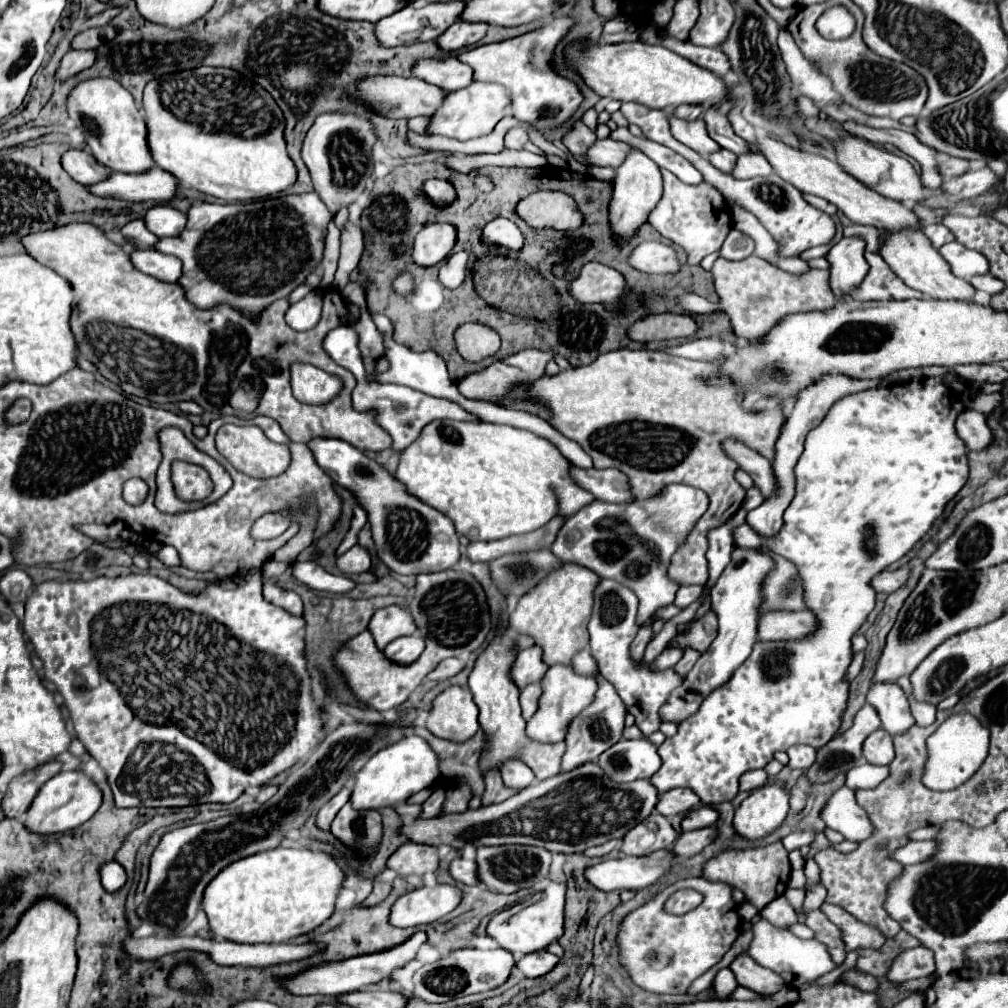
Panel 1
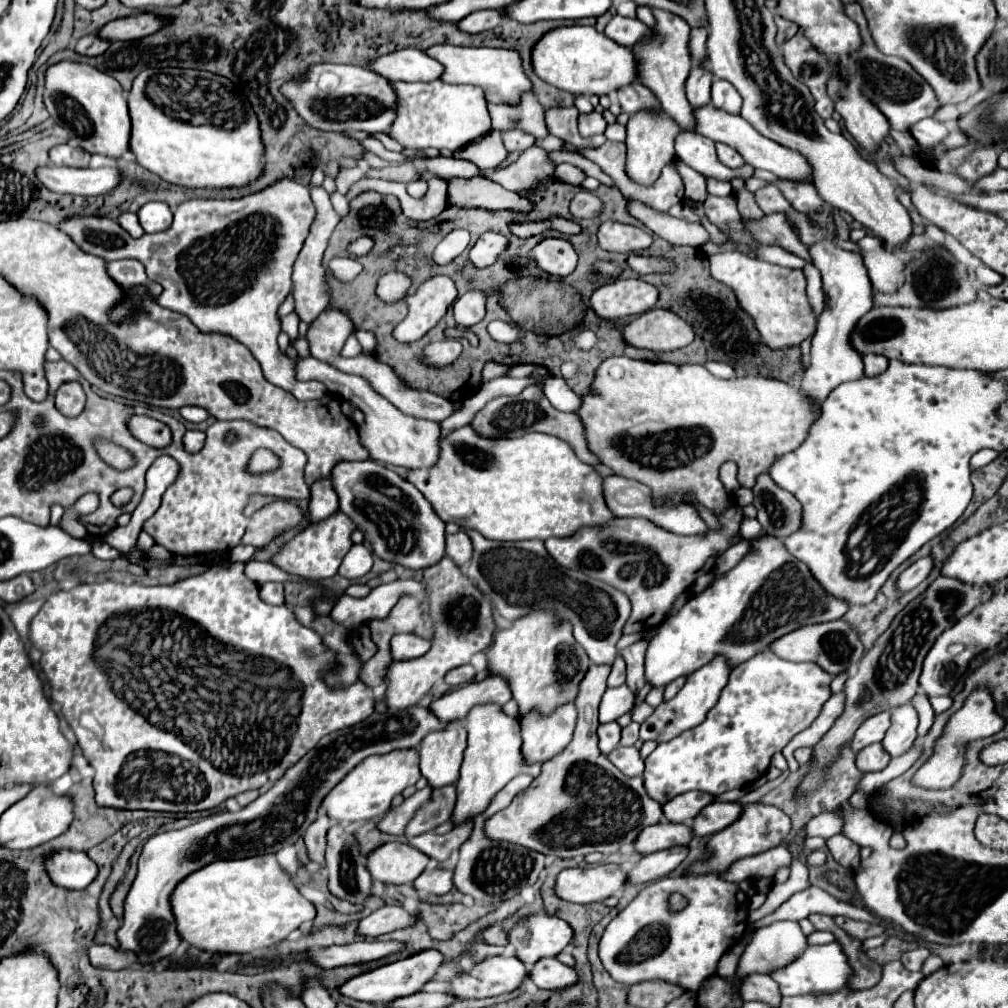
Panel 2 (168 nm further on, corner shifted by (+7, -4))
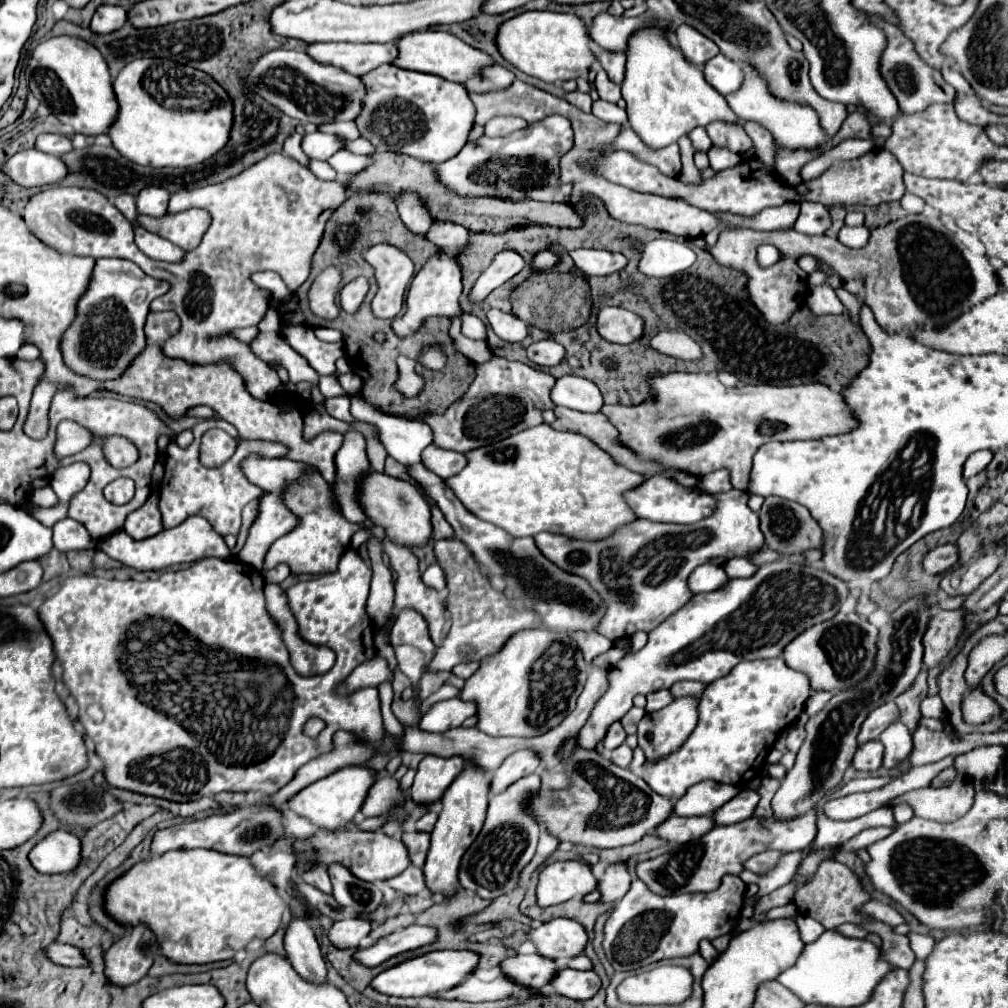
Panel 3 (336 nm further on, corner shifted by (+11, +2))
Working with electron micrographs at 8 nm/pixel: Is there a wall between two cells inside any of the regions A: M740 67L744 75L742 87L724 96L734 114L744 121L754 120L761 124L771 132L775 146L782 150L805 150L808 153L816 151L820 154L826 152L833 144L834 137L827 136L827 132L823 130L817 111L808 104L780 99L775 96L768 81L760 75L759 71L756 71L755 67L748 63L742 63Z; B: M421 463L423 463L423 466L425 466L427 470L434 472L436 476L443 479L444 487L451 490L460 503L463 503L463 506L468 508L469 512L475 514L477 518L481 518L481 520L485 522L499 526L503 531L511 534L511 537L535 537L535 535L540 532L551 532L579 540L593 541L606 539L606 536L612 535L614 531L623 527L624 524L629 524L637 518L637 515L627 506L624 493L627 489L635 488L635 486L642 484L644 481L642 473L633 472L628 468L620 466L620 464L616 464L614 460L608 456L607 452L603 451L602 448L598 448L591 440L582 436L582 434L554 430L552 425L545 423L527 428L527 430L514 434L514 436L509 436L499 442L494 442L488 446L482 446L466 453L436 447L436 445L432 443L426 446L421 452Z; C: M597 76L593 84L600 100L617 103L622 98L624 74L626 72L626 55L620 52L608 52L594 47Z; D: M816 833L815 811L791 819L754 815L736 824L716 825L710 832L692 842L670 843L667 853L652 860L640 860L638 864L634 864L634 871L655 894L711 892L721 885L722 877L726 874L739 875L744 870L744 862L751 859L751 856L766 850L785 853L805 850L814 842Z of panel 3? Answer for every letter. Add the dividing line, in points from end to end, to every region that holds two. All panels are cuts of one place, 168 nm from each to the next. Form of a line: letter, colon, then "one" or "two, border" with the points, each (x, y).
A: one
B: two, border (464, 453), (465, 465), (453, 475), (443, 479)
C: two, border (598, 68), (614, 83), (620, 85)
D: one

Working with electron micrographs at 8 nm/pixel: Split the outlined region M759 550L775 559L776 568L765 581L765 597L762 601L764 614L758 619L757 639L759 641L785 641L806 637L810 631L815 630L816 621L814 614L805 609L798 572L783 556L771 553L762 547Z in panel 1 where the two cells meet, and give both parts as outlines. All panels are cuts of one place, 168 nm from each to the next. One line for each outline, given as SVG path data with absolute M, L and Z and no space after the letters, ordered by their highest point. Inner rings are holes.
M762 547L759 550L772 556L776 564L775 570L765 581L762 612L778 609L794 611L805 609L801 581L795 567L781 555L771 553Z
M807 609L767 610L759 616L757 639L759 641L800 639L814 631L815 627L814 614Z

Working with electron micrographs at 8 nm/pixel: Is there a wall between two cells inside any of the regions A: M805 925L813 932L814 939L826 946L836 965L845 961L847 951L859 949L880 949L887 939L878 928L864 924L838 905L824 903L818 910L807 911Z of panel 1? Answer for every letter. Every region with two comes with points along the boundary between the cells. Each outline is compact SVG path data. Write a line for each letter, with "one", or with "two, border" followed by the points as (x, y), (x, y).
A: two, border (819, 910), (837, 927), (842, 945), (847, 950)

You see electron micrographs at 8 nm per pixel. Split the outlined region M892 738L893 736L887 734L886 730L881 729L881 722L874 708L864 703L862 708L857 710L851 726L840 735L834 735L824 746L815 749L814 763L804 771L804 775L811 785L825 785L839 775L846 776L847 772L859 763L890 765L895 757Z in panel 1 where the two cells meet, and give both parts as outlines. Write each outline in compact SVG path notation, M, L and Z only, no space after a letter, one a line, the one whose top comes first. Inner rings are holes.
M864 703L862 708L857 710L851 726L842 731L840 735L834 735L824 746L815 749L814 763L811 763L806 771L804 771L807 781L811 785L825 785L825 783L834 781L834 778L839 775L846 776L847 772L854 768L854 766L864 762L862 744L865 742L867 735L879 729L881 729L881 722L879 722L877 713L875 713L872 706Z
M883 729L874 730L872 734L867 735L862 744L864 762L878 766L890 765L895 757L892 738L893 736Z

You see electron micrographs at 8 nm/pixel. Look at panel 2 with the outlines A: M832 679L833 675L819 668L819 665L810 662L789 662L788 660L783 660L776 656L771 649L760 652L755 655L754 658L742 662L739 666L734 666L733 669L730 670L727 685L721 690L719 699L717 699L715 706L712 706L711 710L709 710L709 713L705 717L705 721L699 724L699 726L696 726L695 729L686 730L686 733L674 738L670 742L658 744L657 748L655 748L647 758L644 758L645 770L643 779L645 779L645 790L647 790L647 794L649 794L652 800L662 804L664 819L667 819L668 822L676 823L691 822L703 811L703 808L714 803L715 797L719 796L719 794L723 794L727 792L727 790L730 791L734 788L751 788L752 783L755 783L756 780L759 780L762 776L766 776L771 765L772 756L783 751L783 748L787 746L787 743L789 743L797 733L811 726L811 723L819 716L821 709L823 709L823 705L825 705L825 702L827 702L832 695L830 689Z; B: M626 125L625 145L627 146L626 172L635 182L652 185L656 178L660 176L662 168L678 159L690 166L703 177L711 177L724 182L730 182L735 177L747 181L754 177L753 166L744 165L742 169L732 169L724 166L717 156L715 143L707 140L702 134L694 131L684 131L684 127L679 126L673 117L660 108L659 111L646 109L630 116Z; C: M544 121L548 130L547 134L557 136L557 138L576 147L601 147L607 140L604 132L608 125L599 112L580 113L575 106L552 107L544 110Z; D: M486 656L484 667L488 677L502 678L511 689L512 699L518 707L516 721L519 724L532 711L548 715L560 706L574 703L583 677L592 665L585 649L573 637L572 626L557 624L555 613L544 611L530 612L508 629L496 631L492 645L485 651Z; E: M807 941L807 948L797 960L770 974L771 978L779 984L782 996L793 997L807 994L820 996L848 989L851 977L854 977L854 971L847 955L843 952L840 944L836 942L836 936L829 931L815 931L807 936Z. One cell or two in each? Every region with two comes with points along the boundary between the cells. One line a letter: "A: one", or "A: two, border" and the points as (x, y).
A: two, border (715, 796), (712, 793), (701, 790), (689, 790), (672, 797), (662, 804)
B: two, border (684, 132), (681, 132), (674, 140), (673, 146), (676, 158)
C: two, border (580, 113), (577, 116), (577, 129), (584, 136), (604, 133)
D: one
E: two, border (835, 941), (821, 944), (808, 945)

